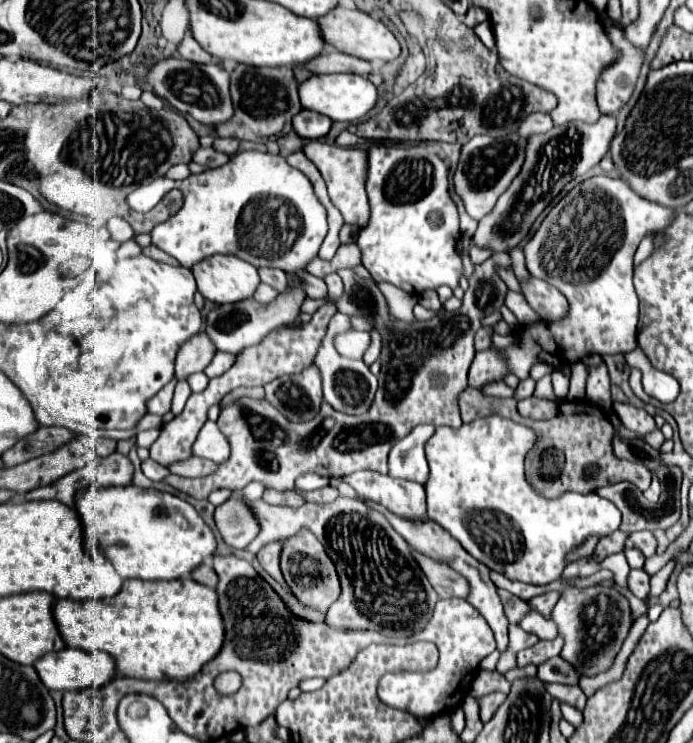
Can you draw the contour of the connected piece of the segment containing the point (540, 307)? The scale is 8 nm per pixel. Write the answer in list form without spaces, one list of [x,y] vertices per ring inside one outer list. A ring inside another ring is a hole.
[[[529,276],[525,282],[521,282],[521,292],[527,304],[543,320],[559,320],[567,312],[567,298],[545,280]]]

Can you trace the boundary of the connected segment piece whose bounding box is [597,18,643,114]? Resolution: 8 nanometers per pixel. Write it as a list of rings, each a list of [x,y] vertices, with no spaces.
[[[601,18],[601,22],[611,44],[619,50],[619,60],[615,60],[615,64],[609,64],[603,70],[603,76],[599,76],[597,104],[603,114],[615,114],[621,104],[625,104],[633,94],[633,84],[643,62],[643,52],[627,42],[621,28],[609,24],[609,20],[605,18]]]

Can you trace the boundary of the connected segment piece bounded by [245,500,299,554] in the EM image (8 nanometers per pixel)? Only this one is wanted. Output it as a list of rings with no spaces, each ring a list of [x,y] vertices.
[[[263,500],[249,502],[247,506],[255,512],[255,518],[261,524],[257,538],[245,548],[247,552],[257,554],[265,544],[289,538],[299,532],[299,510],[291,510],[287,506],[271,506]]]

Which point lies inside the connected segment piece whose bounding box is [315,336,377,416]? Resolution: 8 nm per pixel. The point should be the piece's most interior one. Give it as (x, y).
(349, 386)

